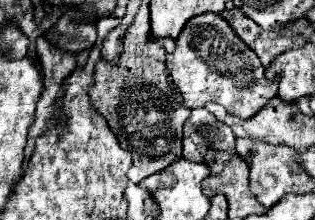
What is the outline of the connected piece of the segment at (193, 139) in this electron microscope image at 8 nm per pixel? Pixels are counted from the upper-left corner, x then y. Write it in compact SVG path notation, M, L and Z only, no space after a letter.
M206 108L192 110L184 124L184 152L186 160L200 162L198 146L212 146L218 150L234 150L234 140L228 138L230 128L214 118Z

